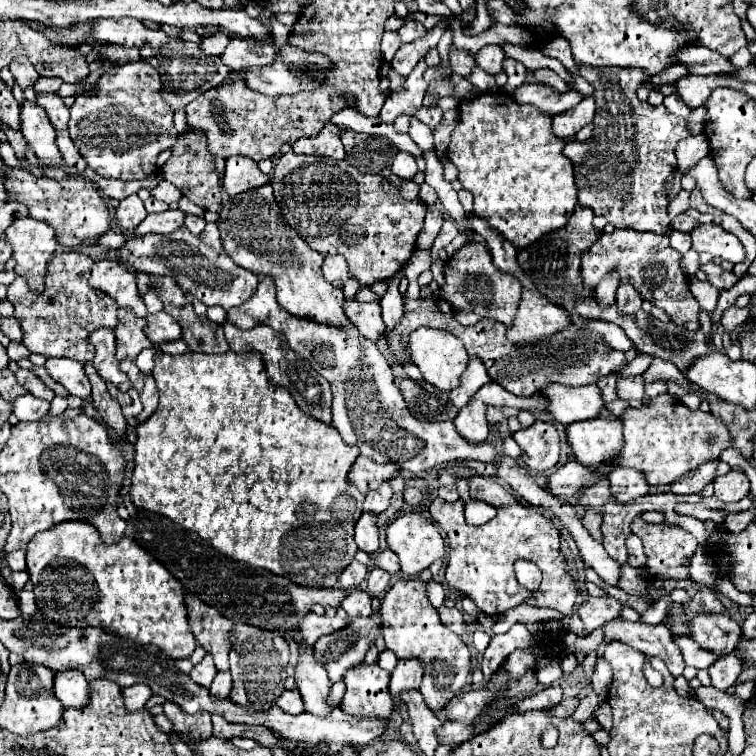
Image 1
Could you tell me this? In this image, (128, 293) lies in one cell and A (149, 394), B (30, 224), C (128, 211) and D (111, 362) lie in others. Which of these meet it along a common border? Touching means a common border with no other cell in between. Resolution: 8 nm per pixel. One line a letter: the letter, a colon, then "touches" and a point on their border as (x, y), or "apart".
A: apart
B: apart
C: apart
D: apart

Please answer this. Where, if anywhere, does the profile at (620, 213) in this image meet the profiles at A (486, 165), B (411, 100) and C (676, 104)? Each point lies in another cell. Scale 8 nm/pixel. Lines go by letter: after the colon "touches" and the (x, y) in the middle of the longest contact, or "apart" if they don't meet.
A: touches (573, 169)
B: apart
C: touches (672, 113)

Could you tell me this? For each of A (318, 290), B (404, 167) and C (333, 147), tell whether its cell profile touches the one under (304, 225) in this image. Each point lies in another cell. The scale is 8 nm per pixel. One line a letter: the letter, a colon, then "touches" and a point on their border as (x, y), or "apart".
A: touches (291, 226)
B: touches (393, 159)
C: touches (318, 155)

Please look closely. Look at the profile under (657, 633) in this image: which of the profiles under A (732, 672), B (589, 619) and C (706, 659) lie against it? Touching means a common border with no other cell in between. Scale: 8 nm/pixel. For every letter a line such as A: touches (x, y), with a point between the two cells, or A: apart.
A: apart
B: touches (610, 620)
C: touches (679, 650)

